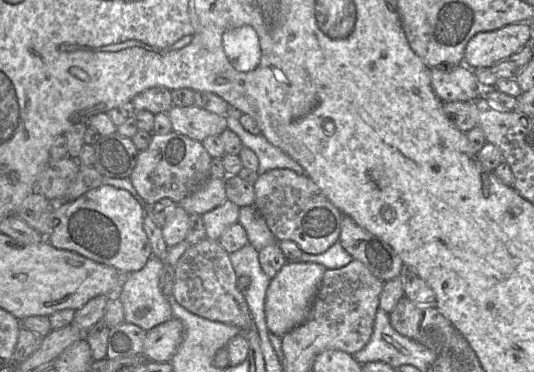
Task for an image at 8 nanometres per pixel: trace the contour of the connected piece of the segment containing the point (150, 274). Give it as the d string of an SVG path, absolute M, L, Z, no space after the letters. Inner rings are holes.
M152 255L141 270L124 275L119 300L123 305L125 322L149 331L173 318L168 298L159 287L164 266L164 260ZM140 308L146 308L148 312L138 318L135 313Z

